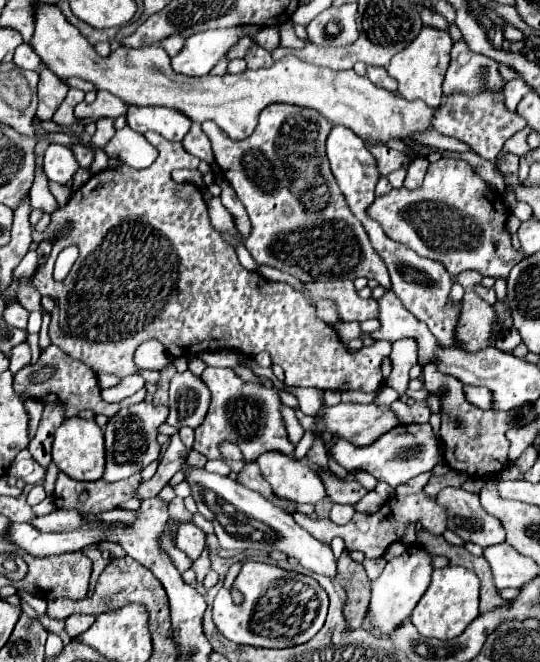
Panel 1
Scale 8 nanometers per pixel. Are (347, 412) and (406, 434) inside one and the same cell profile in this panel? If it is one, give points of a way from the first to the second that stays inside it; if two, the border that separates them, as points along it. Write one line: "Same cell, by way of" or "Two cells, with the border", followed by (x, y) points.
Two cells, with the border (340, 438), (346, 439), (357, 447), (366, 447), (372, 445), (381, 435), (392, 431), (395, 427), (402, 424)

